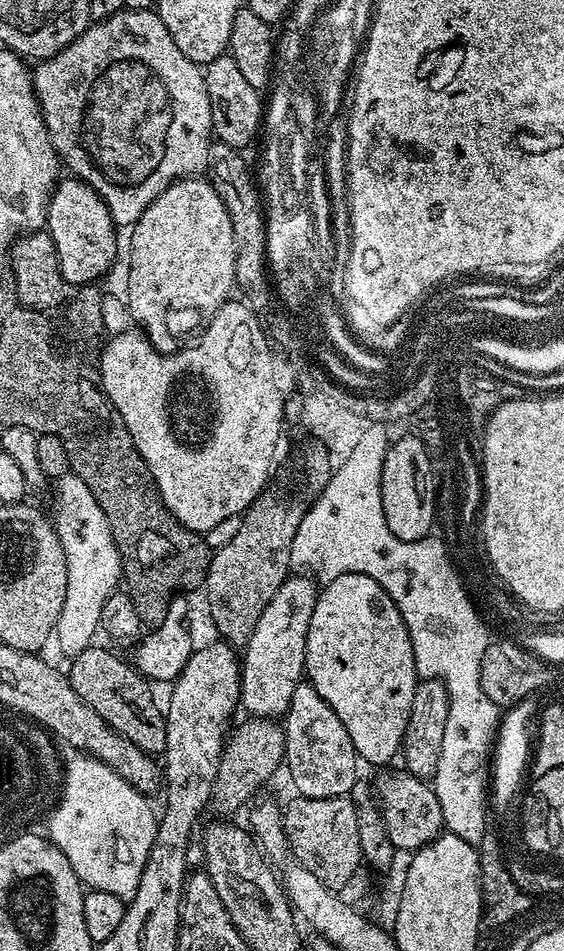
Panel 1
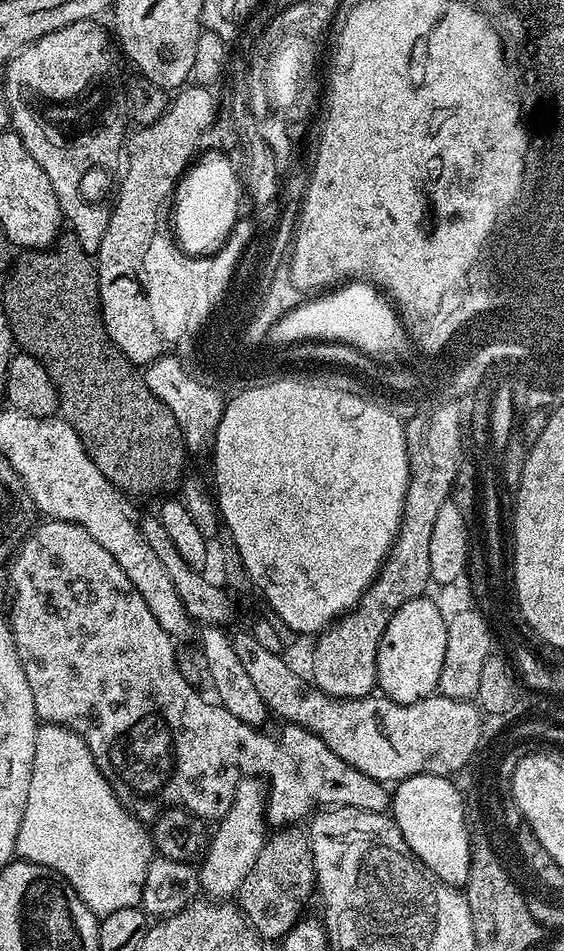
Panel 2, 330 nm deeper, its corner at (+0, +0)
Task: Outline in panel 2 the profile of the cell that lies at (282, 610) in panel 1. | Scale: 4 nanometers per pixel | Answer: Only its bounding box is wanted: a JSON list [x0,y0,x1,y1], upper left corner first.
[198,778,270,902]

